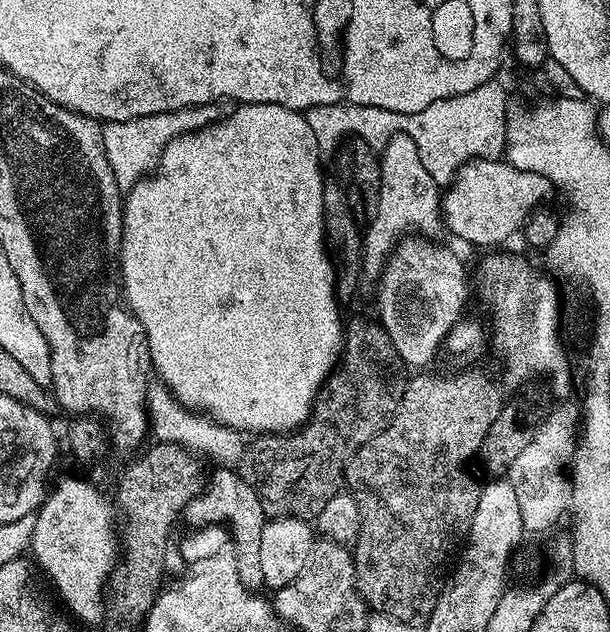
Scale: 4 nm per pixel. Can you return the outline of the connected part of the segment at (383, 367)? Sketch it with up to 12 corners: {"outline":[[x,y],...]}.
{"outline":[[348,317],[312,414],[247,446],[265,514],[315,519],[392,421],[406,366]]}

